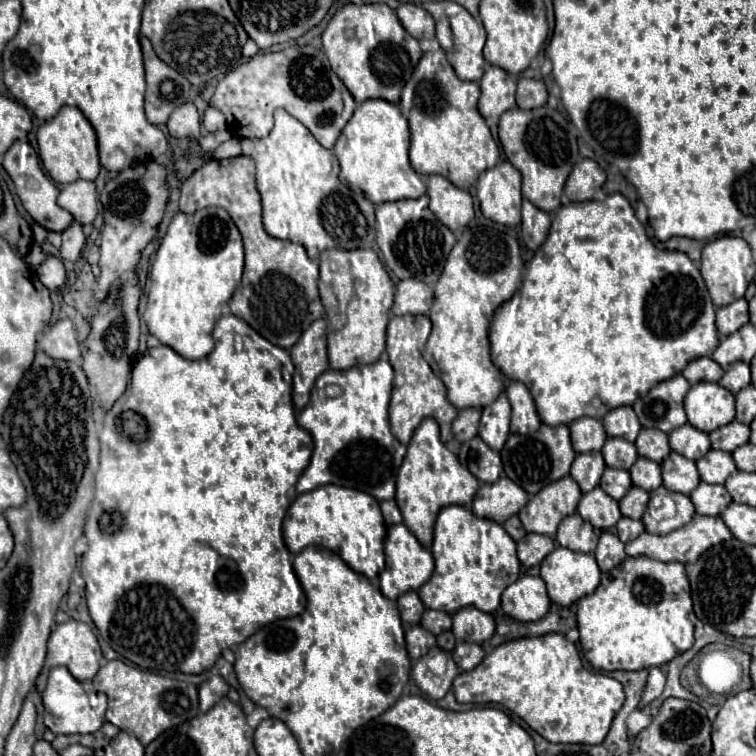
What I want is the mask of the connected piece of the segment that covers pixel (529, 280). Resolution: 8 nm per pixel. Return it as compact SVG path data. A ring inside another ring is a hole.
M615 192L609 194L605 200L589 200L589 202L571 202L567 206L561 206L551 224L551 232L543 246L535 252L531 262L525 268L523 284L517 290L513 298L503 302L489 326L489 342L491 342L491 360L493 364L511 380L519 380L527 384L529 392L535 398L537 412L543 424L547 426L559 426L559 424L571 424L573 420L581 416L595 416L603 418L609 410L619 408L619 406L631 406L643 392L649 392L655 384L669 380L677 376L691 360L701 358L701 356L711 356L711 352L719 344L719 334L715 326L715 306L709 298L709 292L705 288L705 282L701 278L699 268L693 266L689 256L685 252L677 250L659 250L645 234L643 224L637 220L635 210L631 208L629 200Z

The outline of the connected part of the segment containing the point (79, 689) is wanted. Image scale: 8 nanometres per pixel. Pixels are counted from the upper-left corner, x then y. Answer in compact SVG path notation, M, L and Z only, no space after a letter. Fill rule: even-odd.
M57 666L49 672L47 688L43 692L43 704L45 704L45 724L51 728L53 734L91 734L99 730L103 724L91 720L93 706L89 704L89 696L83 690L83 684L77 678L73 678L65 666Z

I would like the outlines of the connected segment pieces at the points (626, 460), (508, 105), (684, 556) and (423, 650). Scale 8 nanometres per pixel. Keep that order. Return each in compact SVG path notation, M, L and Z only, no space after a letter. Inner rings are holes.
M609 438L601 450L605 464L611 468L623 468L629 470L637 460L637 448L635 444L623 440L623 438Z
M499 66L487 68L481 78L481 98L479 98L481 116L499 118L503 112L515 108L515 90L517 84L503 68Z
M695 514L693 520L689 524L685 524L683 528L669 532L665 536L655 536L649 532L643 532L639 538L631 540L625 544L625 552L627 556L647 556L653 560L661 560L661 562L695 562L707 548L711 548L713 544L719 544L723 540L729 540L731 532L725 526L725 522L721 520L721 516L701 516Z
M411 626L405 632L407 640L407 652L411 658L421 658L425 656L433 646L437 646L437 640L431 632L427 632L423 626Z

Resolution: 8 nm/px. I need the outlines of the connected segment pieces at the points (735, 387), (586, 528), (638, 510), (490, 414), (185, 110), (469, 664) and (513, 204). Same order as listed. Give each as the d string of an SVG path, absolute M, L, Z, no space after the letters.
M735 362L729 366L725 376L719 380L723 388L727 388L731 394L737 394L741 388L751 384L751 374L749 374L749 364L745 362Z
M571 514L559 524L557 542L563 548L593 554L597 548L597 540L599 536L593 530L593 526L587 520L583 520L579 514Z
M633 486L625 496L623 500L619 500L619 508L621 508L621 514L627 516L627 518L633 518L633 520L641 520L645 508L647 508L647 502L649 502L649 492L639 488L639 486Z
M501 394L493 404L483 408L479 422L479 436L489 448L495 450L503 448L509 436L509 418L511 418L511 404L505 394Z
M191 102L181 104L179 108L175 108L169 116L167 128L169 128L169 134L175 136L175 138L185 138L185 136L199 138L201 124L199 124L197 108Z
M459 642L453 650L453 660L459 664L461 670L471 670L475 668L475 664L479 664L479 660L483 660L485 652L479 644L467 644L467 642Z
M503 160L479 176L477 198L485 218L514 226L521 222L521 172Z

